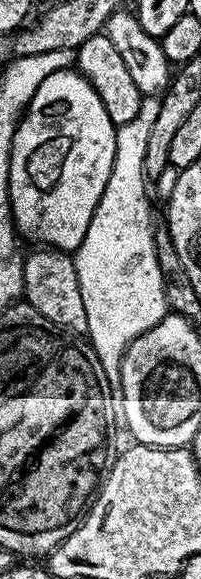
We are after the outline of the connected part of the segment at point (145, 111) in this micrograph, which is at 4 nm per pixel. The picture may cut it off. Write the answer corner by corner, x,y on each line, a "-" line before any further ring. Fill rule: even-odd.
144,96
137,117
116,130
113,169
105,193
93,213
93,221
89,221
85,241
73,252
81,298
85,300
86,338
113,385
118,384
123,354
129,344
169,313
167,284
155,248
157,224
151,220
151,199
141,178
143,147
149,141
161,103
160,96

